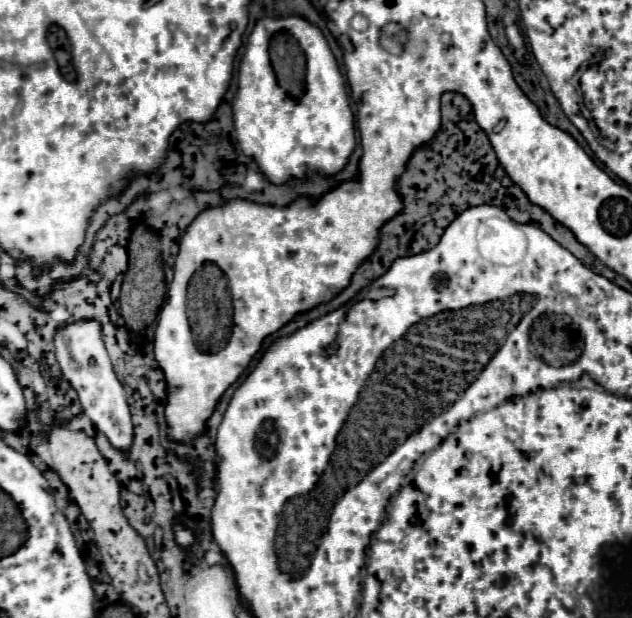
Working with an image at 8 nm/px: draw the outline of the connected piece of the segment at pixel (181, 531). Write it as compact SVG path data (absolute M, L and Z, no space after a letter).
M176 525L176 543L180 543L182 547L190 547L194 543L194 533L184 525Z

